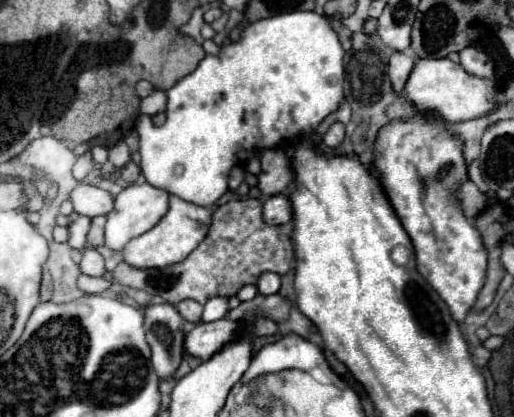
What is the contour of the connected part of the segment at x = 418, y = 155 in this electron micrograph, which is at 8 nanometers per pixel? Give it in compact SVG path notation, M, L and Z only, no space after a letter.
M417 112L407 122L391 122L381 128L381 134L375 144L375 160L373 164L381 172L381 186L389 196L391 206L395 208L405 232L409 234L414 249L416 268L419 274L431 284L433 290L441 296L441 300L451 308L451 316L463 324L465 316L473 308L477 294L485 282L485 266L487 252L481 242L479 230L471 226L471 222L463 216L455 202L455 188L467 178L467 164L461 152L461 142L443 130L443 122L433 118L431 114Z

